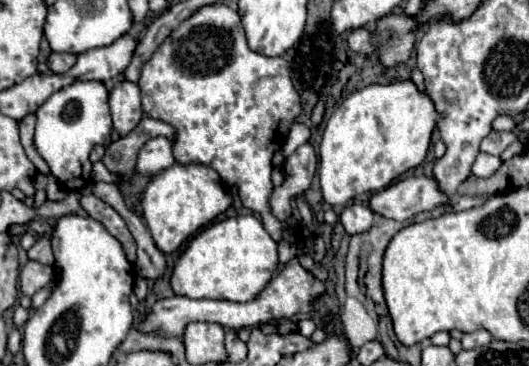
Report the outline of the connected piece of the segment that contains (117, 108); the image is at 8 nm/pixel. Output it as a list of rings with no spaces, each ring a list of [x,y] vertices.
[[[127,80],[117,84],[109,96],[109,104],[113,128],[119,136],[127,136],[143,116],[139,86]]]

